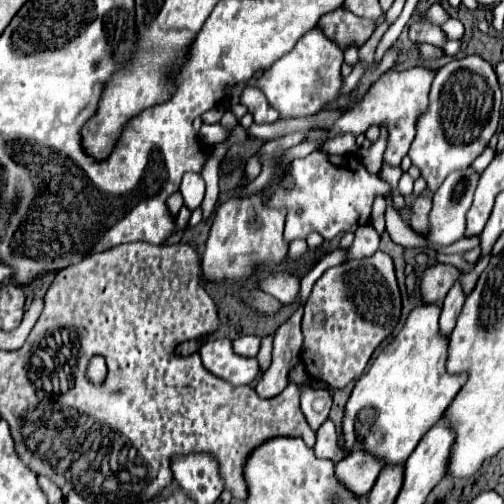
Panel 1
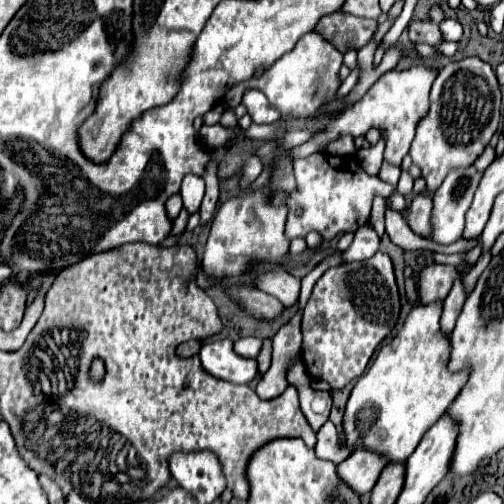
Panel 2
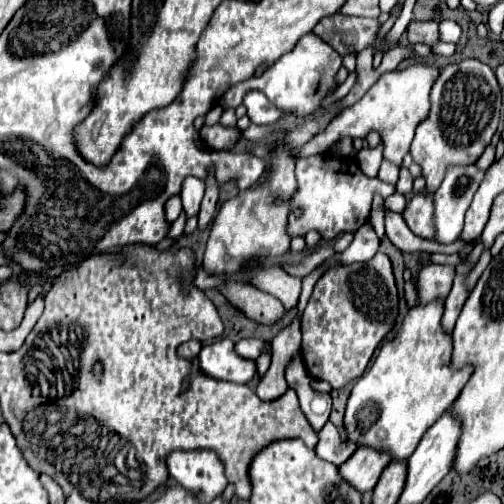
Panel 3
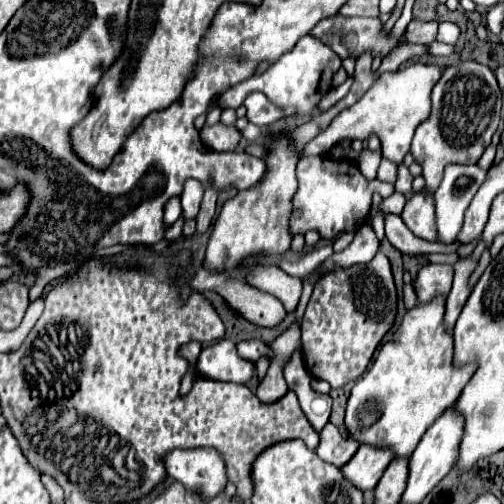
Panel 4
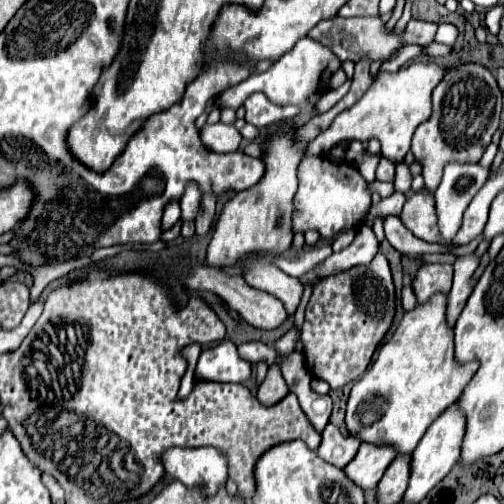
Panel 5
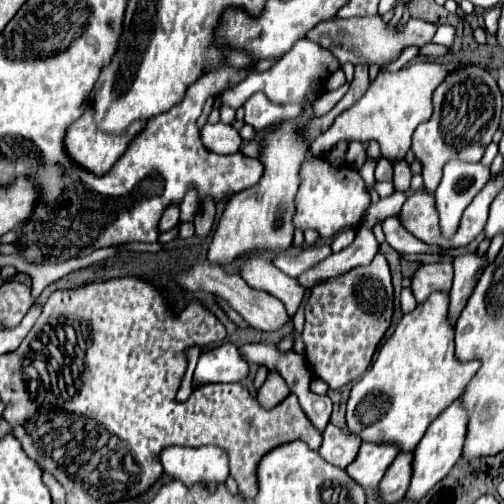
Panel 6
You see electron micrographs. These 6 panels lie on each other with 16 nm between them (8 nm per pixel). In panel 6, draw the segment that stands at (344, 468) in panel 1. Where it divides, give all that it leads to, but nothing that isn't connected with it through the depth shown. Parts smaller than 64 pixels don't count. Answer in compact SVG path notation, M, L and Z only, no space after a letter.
M368 444L360 446L358 458L346 468L346 472L364 488L376 488L386 474L392 460L398 456L392 444Z

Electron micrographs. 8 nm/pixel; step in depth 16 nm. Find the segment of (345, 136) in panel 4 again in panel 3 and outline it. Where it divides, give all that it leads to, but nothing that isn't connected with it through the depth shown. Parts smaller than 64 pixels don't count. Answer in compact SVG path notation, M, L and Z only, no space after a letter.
M412 64L404 70L396 72L384 72L376 84L350 108L344 108L324 132L314 136L308 144L296 150L296 154L302 156L312 156L312 154L326 154L328 148L350 136L350 138L366 138L372 130L378 132L382 144L384 144L384 158L394 162L396 166L402 164L402 158L410 150L410 142L414 138L416 126L428 116L430 112L430 90L434 82L440 76L440 68L436 66L426 66L426 64Z

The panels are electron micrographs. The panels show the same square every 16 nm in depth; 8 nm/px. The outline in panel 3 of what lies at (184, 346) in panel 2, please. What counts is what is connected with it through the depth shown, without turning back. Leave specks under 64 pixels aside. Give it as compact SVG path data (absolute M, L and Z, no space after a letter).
M190 340L178 347L177 354L180 357L192 360L199 355L202 344L197 340Z

